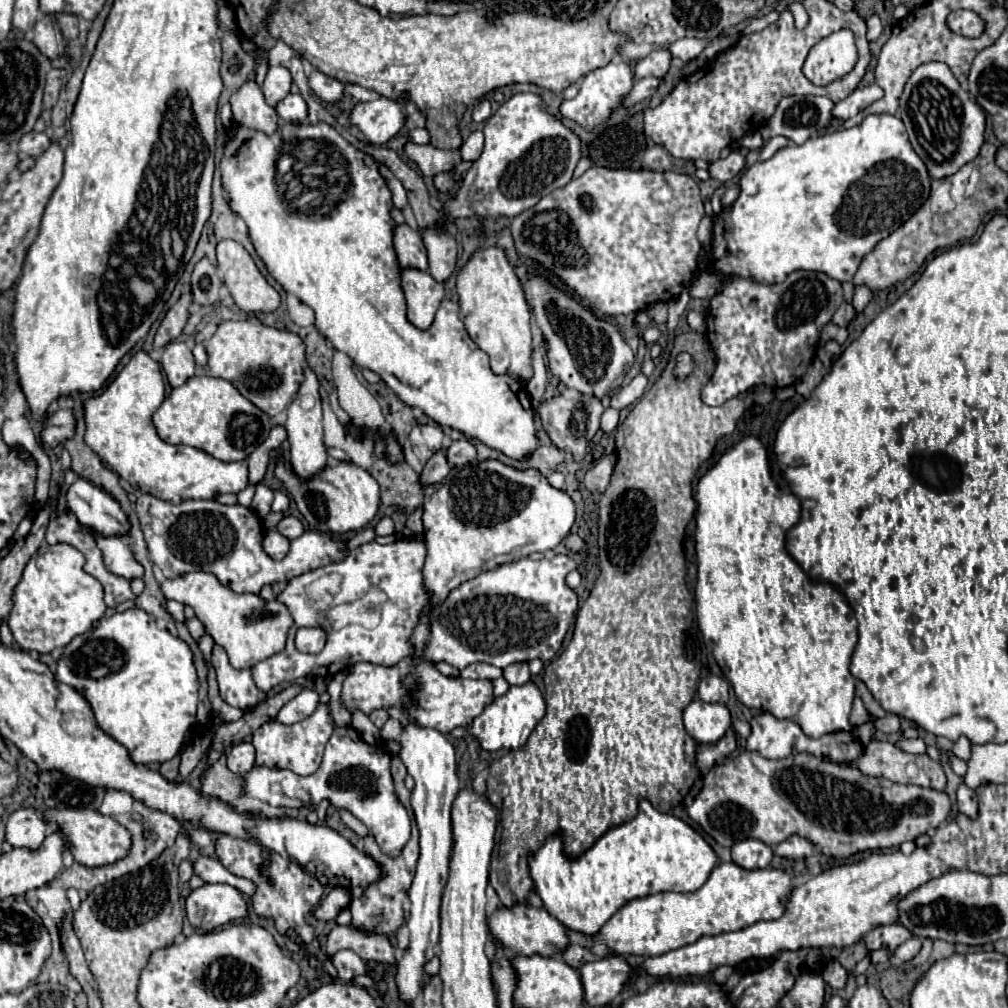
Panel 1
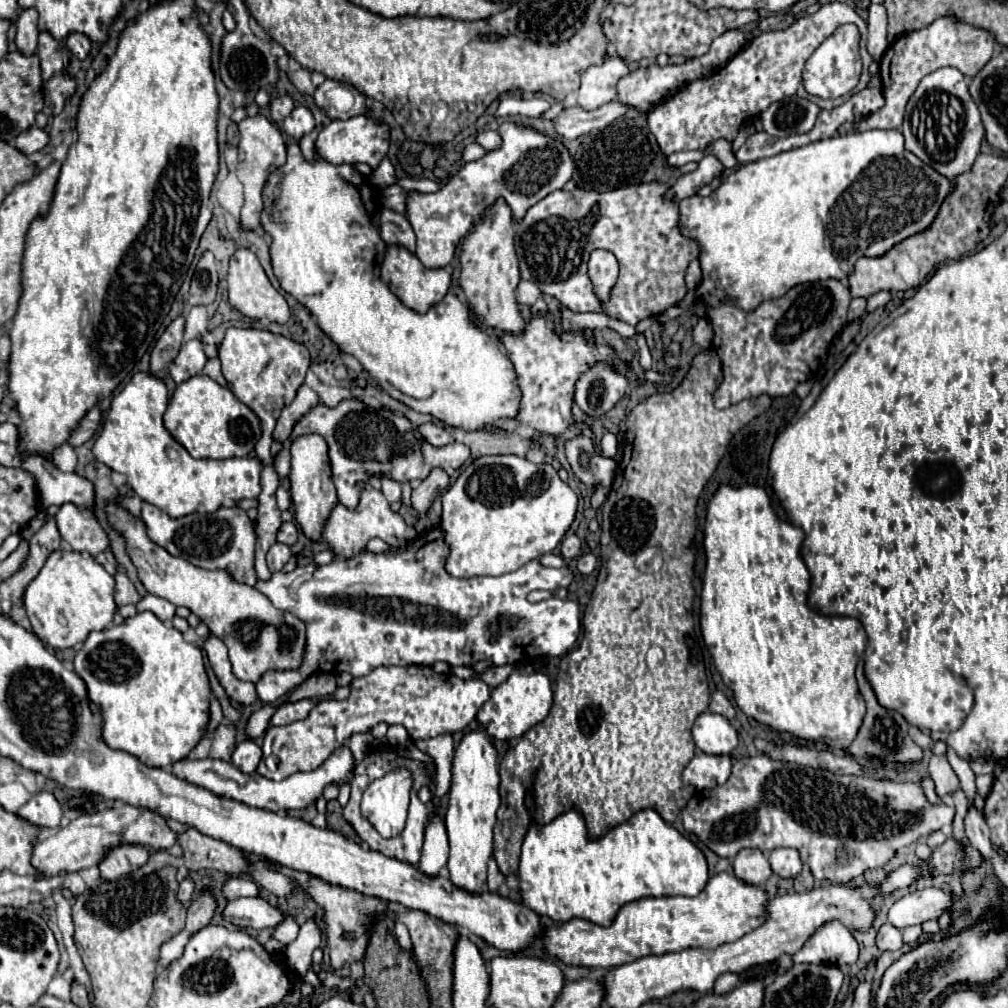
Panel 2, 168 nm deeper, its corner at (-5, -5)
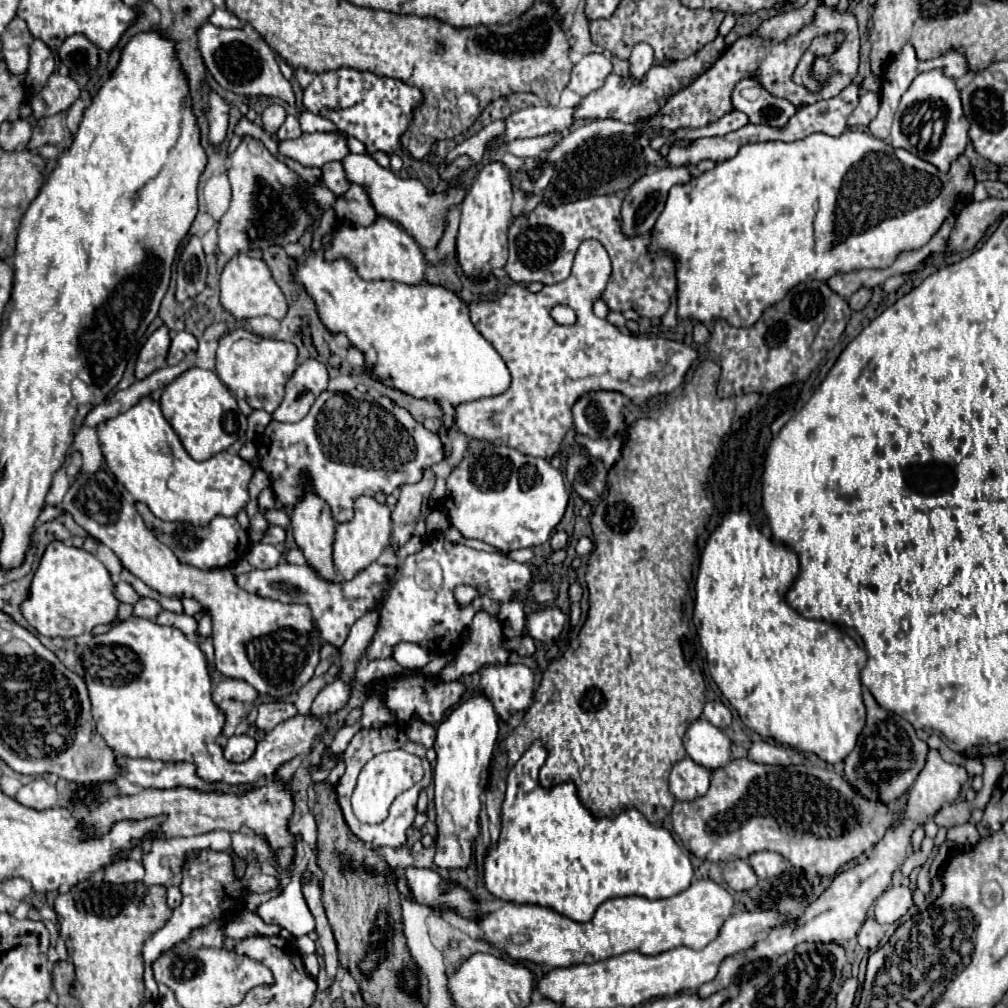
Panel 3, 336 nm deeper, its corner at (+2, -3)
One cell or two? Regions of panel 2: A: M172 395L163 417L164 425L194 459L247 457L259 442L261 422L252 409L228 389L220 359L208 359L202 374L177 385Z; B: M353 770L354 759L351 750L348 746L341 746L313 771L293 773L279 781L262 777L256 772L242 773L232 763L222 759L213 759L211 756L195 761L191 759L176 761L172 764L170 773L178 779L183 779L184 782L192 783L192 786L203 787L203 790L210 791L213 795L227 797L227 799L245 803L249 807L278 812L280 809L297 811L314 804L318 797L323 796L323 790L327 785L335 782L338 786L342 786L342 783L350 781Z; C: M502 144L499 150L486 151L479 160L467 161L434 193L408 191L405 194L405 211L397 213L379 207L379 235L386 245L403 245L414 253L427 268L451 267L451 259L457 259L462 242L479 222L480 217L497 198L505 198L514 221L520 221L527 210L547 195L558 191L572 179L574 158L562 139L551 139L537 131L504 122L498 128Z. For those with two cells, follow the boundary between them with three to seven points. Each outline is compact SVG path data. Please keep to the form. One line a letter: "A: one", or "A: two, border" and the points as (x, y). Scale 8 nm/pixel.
A: two, border (202, 374), (204, 373), (221, 385), (227, 386)
B: one
C: two, border (404, 213), (415, 235), (414, 253)

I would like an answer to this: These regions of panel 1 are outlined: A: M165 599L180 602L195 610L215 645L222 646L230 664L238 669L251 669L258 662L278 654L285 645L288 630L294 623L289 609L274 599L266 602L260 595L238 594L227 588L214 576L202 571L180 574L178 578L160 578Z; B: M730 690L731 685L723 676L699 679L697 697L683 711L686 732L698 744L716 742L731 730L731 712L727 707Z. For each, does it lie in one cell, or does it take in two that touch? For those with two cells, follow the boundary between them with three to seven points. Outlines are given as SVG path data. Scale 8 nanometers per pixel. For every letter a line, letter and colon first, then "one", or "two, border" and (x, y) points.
A: one
B: two, border (696, 697), (704, 701), (718, 701), (726, 705)

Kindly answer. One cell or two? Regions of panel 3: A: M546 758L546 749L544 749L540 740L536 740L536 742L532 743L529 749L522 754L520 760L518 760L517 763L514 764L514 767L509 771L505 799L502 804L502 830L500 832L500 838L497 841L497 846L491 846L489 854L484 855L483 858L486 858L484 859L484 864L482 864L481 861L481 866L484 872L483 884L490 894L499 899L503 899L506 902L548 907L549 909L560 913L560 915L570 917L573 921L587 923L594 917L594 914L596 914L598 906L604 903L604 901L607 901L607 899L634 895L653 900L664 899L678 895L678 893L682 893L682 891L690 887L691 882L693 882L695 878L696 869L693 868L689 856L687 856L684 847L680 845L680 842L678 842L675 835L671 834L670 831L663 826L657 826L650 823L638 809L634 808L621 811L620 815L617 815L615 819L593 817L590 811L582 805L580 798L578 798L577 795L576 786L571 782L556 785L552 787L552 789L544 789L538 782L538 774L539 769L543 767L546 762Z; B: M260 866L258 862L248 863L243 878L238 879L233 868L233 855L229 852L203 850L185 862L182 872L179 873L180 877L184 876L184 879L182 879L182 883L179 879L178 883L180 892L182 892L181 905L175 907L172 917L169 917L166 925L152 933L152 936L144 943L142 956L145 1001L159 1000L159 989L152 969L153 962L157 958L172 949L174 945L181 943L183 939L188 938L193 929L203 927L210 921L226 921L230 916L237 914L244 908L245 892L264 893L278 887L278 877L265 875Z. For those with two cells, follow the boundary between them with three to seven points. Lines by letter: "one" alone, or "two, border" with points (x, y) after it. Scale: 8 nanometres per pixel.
A: one
B: one

